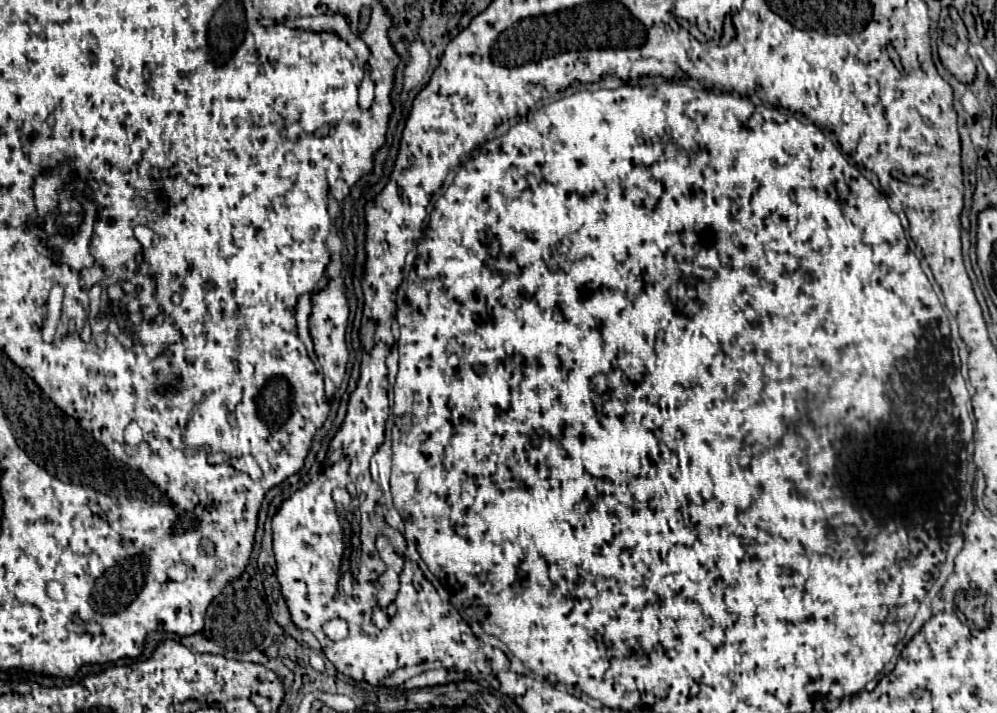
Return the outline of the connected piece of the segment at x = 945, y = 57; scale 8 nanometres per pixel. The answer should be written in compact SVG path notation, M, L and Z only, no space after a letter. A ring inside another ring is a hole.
M948 6L942 8L940 12L940 22L938 22L938 54L944 64L944 68L956 76L962 84L970 84L976 76L976 64L968 56L968 32L958 16L956 8Z

